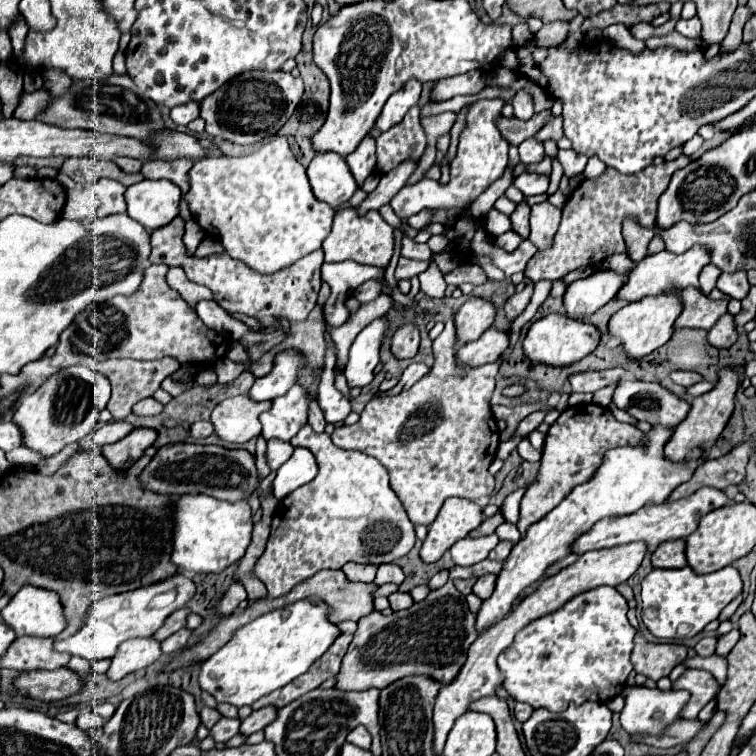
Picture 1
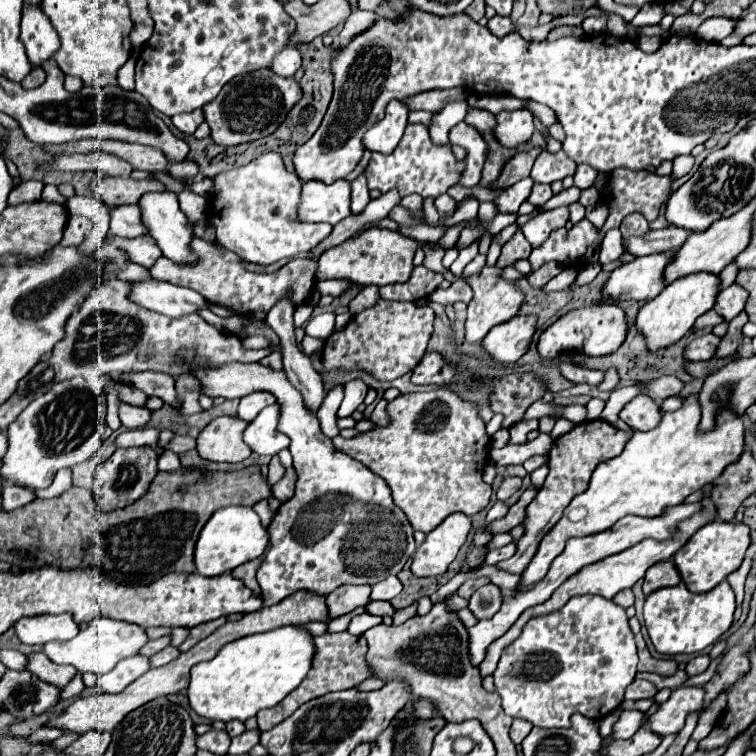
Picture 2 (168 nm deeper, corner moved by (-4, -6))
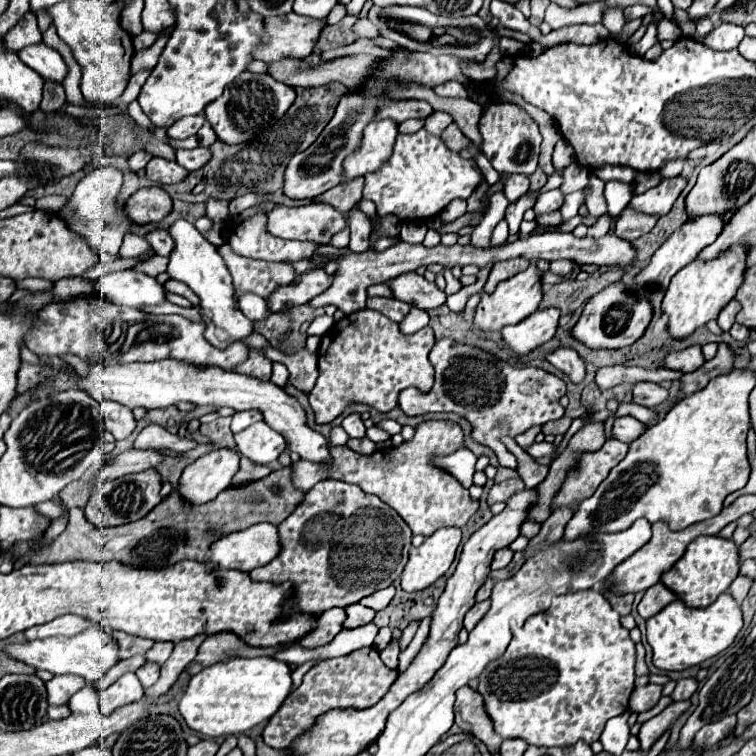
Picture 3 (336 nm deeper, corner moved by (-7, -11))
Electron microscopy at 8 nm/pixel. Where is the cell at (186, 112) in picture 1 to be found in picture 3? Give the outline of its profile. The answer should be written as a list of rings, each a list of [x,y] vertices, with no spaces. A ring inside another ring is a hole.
[[[199,113],[199,115],[191,115],[191,117],[183,117],[179,121],[175,121],[171,127],[167,127],[167,137],[171,139],[187,139],[191,135],[195,135],[201,125],[205,123],[205,115]]]

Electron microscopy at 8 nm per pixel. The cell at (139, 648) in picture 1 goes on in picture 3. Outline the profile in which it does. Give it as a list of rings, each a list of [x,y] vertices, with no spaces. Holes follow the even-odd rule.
[[[127,673],[119,677],[107,691],[99,693],[101,713],[109,717],[115,709],[139,701],[139,697],[143,697],[143,687],[135,673]]]

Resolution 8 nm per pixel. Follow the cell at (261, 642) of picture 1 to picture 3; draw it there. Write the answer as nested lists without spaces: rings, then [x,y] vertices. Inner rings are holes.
[[[271,657],[231,659],[217,663],[193,675],[179,699],[179,713],[187,727],[205,737],[239,735],[273,717],[291,691],[291,669],[283,661]]]

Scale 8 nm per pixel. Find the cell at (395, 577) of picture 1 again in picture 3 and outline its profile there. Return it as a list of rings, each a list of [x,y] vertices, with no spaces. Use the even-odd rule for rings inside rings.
[[[387,587],[387,589],[383,589],[383,591],[375,591],[373,595],[367,595],[361,603],[363,603],[365,607],[373,609],[373,611],[379,611],[379,609],[383,609],[383,607],[389,605],[389,601],[393,599],[393,595],[395,595],[395,587]]]

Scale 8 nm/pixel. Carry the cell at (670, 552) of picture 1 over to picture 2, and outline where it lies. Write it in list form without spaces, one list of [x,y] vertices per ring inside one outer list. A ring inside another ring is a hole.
[[[672,560],[656,562],[652,568],[648,568],[648,572],[644,576],[644,594],[650,594],[650,592],[654,592],[658,588],[666,588],[666,586],[676,586],[680,582],[682,582],[682,576]]]

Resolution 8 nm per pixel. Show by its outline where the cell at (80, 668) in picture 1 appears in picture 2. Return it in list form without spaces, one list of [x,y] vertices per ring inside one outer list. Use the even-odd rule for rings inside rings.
[[[78,672],[78,674],[64,686],[64,690],[62,690],[62,700],[66,700],[66,698],[76,698],[82,690],[84,690],[84,682],[82,682],[82,674]]]

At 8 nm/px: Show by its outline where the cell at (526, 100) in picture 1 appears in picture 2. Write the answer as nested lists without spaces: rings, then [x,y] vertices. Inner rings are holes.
[[[514,110],[514,112],[500,112],[496,124],[496,138],[508,148],[520,146],[530,140],[534,132],[534,116],[530,110]]]

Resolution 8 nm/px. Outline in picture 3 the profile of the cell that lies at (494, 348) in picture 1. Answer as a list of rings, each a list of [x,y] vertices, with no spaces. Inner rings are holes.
[[[555,307],[537,309],[517,325],[503,327],[503,339],[517,355],[527,355],[529,351],[547,343],[555,335],[559,315],[561,311]]]

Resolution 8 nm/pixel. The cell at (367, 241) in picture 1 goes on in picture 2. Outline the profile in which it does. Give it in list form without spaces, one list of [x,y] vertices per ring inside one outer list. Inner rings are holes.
[[[368,228],[362,234],[348,238],[346,242],[328,248],[320,256],[320,266],[316,272],[318,280],[328,280],[328,278],[340,278],[340,280],[350,280],[356,284],[394,284],[394,282],[406,282],[414,264],[414,250],[418,248],[418,240],[404,236],[394,230],[386,228]]]

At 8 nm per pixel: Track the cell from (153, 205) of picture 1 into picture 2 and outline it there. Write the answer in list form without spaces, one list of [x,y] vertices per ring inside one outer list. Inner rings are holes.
[[[168,190],[146,192],[138,204],[142,210],[142,224],[160,250],[178,264],[194,262],[196,258],[188,250],[192,226],[188,226],[188,220],[178,206],[178,194]]]

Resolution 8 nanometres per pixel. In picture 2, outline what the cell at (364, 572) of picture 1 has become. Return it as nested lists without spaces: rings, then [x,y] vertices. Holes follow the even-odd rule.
[[[342,584],[332,594],[328,594],[328,610],[332,610],[332,618],[346,614],[358,606],[370,602],[372,586],[356,586],[356,584]]]

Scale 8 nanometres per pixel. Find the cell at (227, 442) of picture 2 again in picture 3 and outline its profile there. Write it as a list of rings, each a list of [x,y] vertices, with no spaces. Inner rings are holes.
[[[211,449],[207,455],[185,467],[175,491],[185,499],[185,503],[203,505],[229,487],[237,469],[239,453],[235,449]]]

